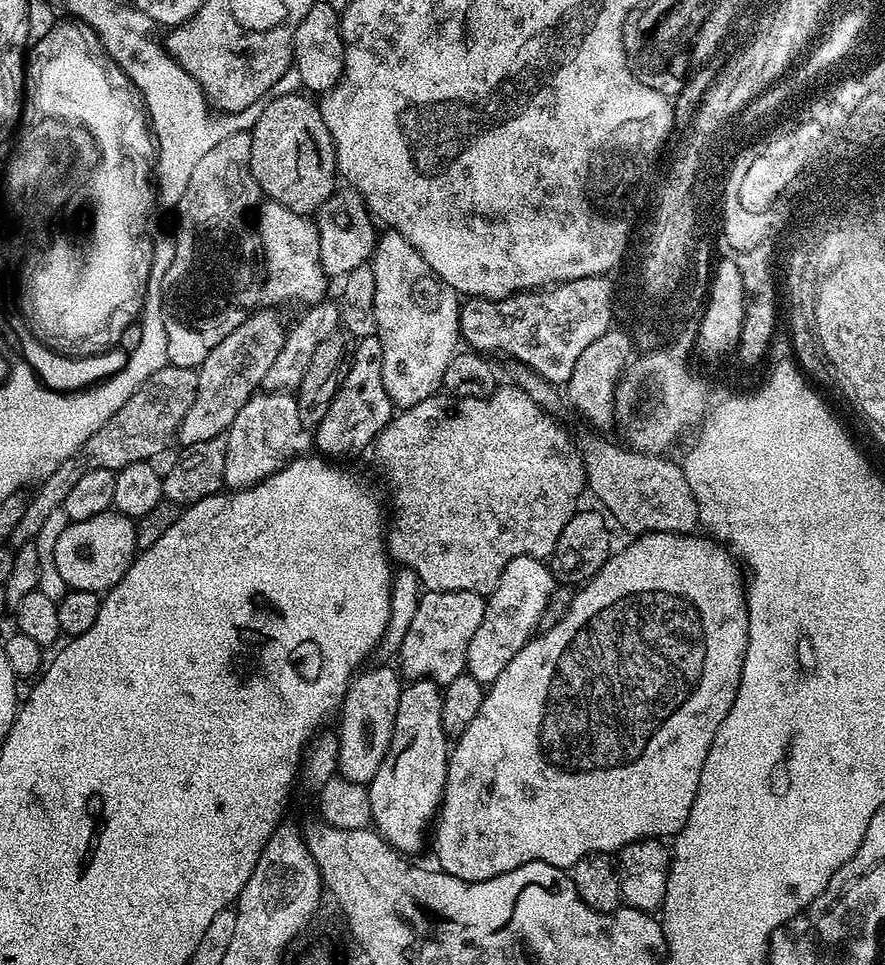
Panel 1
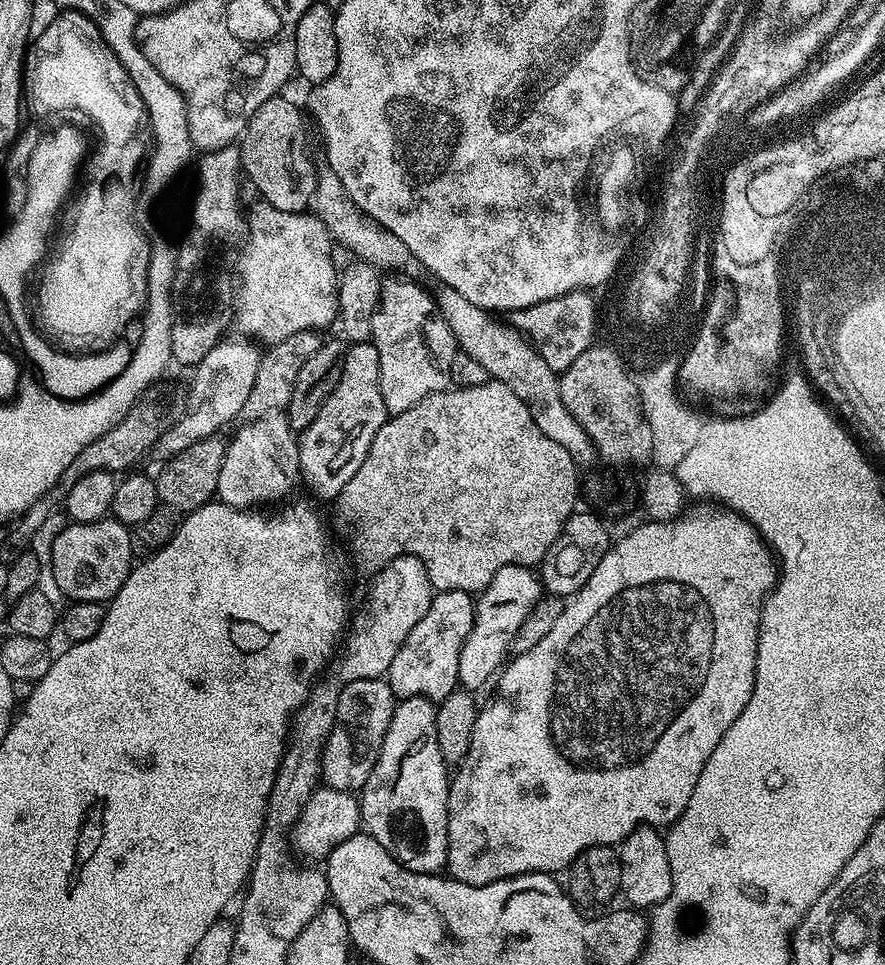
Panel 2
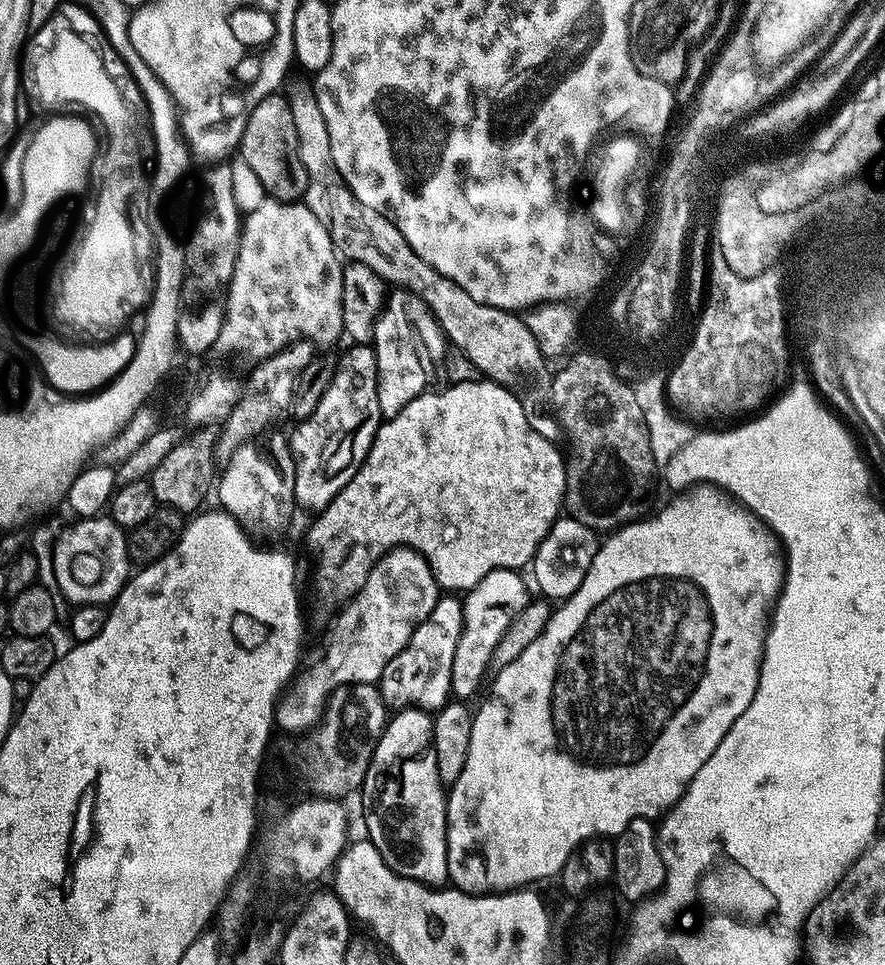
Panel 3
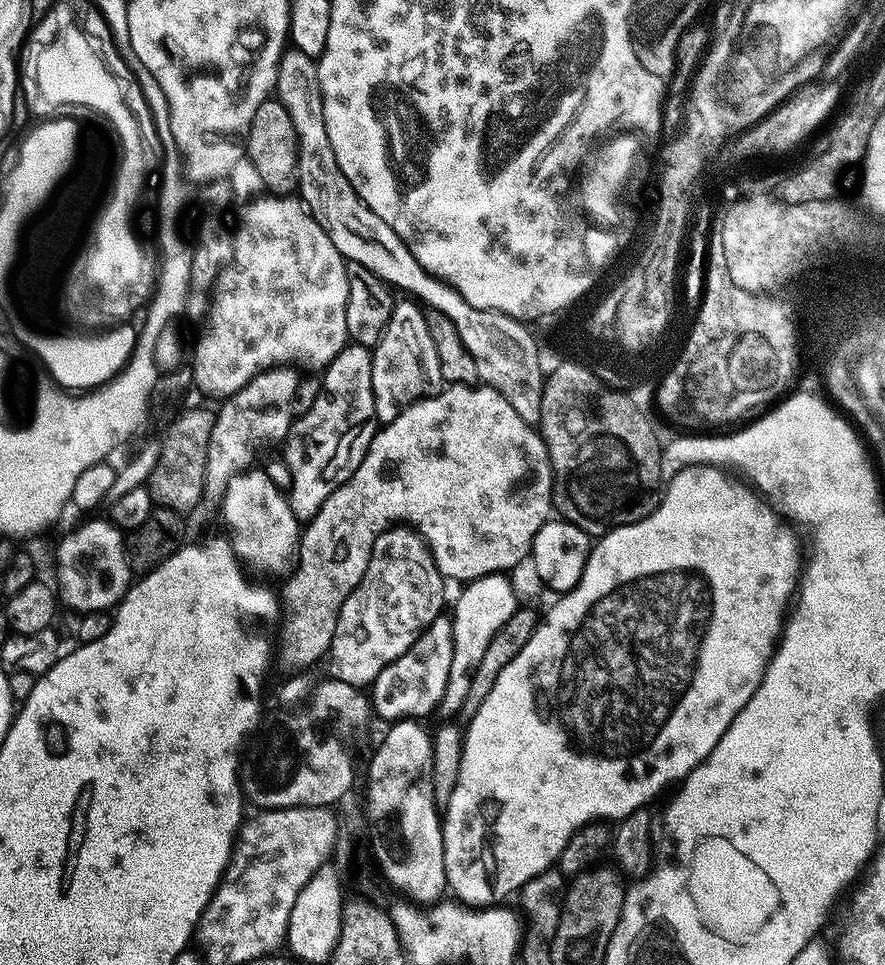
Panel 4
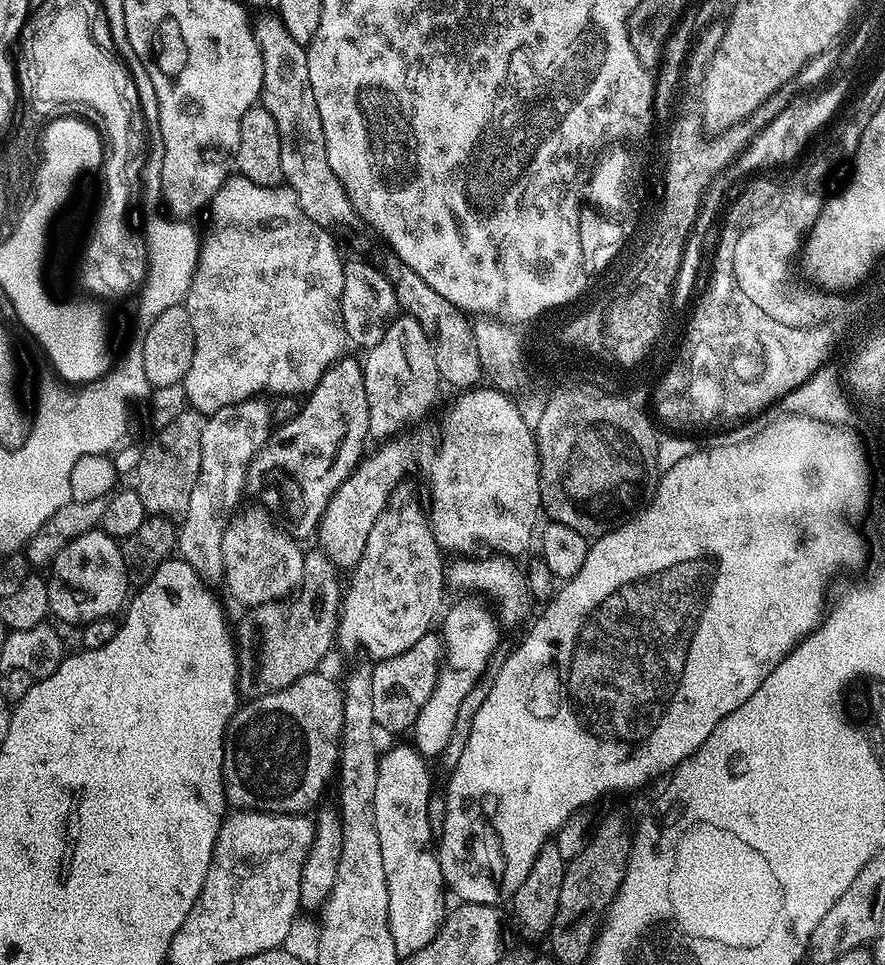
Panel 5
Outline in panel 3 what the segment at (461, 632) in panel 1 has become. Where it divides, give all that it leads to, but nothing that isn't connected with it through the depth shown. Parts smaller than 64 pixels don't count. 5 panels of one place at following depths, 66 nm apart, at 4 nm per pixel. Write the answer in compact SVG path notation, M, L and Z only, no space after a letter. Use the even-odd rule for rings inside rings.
M444 594L441 595L440 601L434 606L434 610L430 615L428 615L424 621L416 627L414 630L414 634L410 638L410 642L408 645L402 649L394 658L390 658L390 662L386 666L386 670L382 670L382 674L380 675L378 681L378 687L380 690L380 697L382 698L382 702L384 703L385 709L388 710L399 710L402 708L422 708L425 710L439 710L444 707L445 704L449 703L450 693L452 691L452 687L450 686L450 670L454 666L454 650L458 650L458 638L462 632L462 626L464 625L464 606L463 603L459 599L455 600L455 595L452 594Z

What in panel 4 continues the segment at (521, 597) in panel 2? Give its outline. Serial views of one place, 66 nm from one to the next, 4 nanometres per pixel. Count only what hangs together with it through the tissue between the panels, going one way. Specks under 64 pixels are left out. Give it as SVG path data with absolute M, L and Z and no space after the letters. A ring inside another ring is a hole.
M493 574L465 583L461 587L464 589L456 600L456 609L450 612L454 634L454 658L450 658L450 674L446 678L446 690L442 694L438 709L439 715L444 715L444 718L452 718L459 713L462 702L466 702L466 693L470 691L470 678L478 662L482 662L482 654L486 654L490 638L494 638L502 622L506 622L506 618L516 612L516 592L508 578L504 574Z

